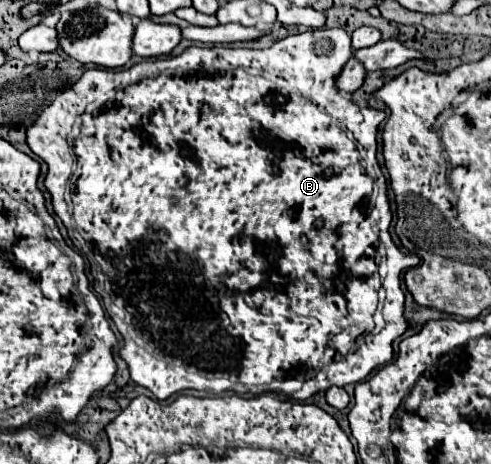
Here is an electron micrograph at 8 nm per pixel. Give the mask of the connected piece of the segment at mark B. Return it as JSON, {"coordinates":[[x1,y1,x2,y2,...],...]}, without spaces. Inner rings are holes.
{"coordinates":[[324,28,324,30,312,30,312,32,288,36,284,40,278,40,274,46,262,50,226,48,219,45,212,48,190,46,180,56,145,60,140,64,130,66,128,70,104,70,104,68,86,70,78,78,78,82,74,82,64,92,60,92,60,96,56,96,52,100,52,104,40,112,40,116,34,120,34,124,28,126,26,144,30,146,30,150,34,154,38,154,48,164,48,174,44,178,44,186,52,196,54,214,64,222,68,232,72,232,72,226,76,222,76,230,70,234,76,250,90,260,96,258,96,264,102,266,102,272,106,276,104,290,114,298,114,304,116,306,122,304,122,308,130,316,130,322,132,322,130,332,134,334,132,336,134,342,130,338,126,338,124,346,120,348,118,354,128,364,130,378,138,386,148,388,158,400,166,400,172,394,182,392,182,390,204,390,204,392,214,392,214,394,222,394,228,390,234,390,236,394,276,392,276,394,284,394,288,398,294,398,294,400,306,400,320,390,328,390,332,384,344,386,350,382,360,382,372,370,376,370,392,360,392,340,402,336,408,328,408,322,404,318,404,290,400,286,400,274,402,274,402,270,418,265,420,258,416,254,400,252,389,232,392,212,388,194,386,194,386,180,384,180,384,174,376,160,376,134,378,134,378,126,386,118,386,114,382,110,374,110,374,108,364,107,362,110,356,102,352,102,350,98,344,98,336,88,336,78,340,76,340,72,342,72,344,64,350,60,350,56,352,56,350,34,346,34,342,28,334,28,334,30],[126,272,136,274,136,286,132,286,132,290,136,290,140,294,136,294,128,288,128,278,124,278],[380,288,386,288,386,302,384,302,384,310,382,310,386,325,380,334,364,338,366,334,370,334,374,330,372,316,378,306,378,290],[170,310,176,310,176,318,170,318],[196,330,202,330,204,334,196,336],[184,346,188,346,188,350,190,350,188,352,190,366,184,362,186,360],[188,368,192,370,190,372,192,376,194,376,194,368,198,368,198,372,200,372,198,382,188,380,184,374,180,374,180,372,186,372],[314,374,318,376,318,380,322,380,322,384,302,384,300,382,300,378,304,378,304,382,306,382]]}

